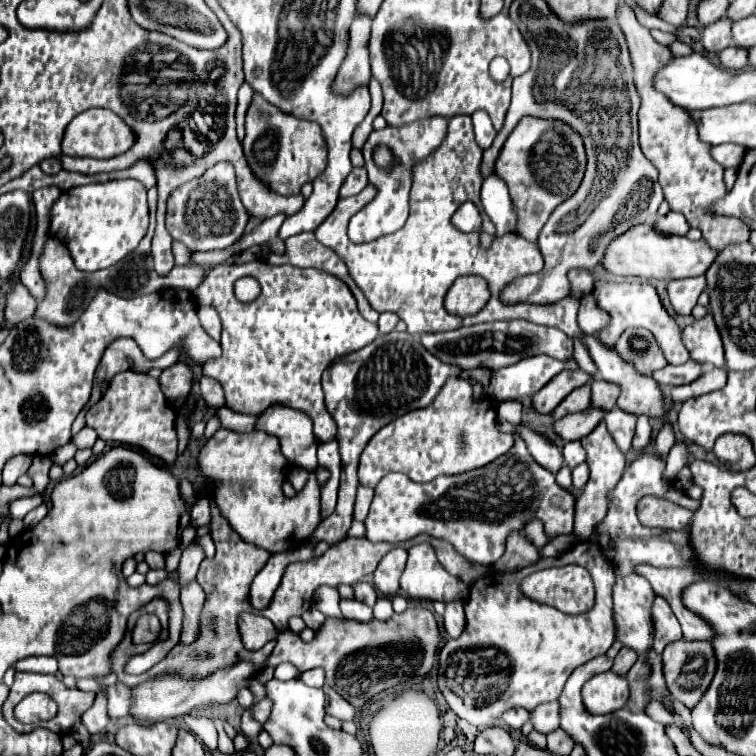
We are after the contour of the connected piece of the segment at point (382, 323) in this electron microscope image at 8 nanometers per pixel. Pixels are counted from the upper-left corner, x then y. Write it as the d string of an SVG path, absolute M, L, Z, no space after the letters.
M382 313L378 319L378 329L380 329L380 333L390 333L390 331L394 331L396 323L398 323L398 317L394 313Z

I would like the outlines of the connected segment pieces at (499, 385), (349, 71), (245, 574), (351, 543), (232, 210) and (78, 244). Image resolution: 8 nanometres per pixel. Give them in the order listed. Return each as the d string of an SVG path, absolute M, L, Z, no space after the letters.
M524 357L516 365L492 371L488 397L498 401L530 397L566 367L566 361L554 357Z
M356 15L350 25L348 55L342 61L338 75L332 84L333 91L340 95L352 93L362 85L370 83L370 61L368 61L368 39L370 39L372 17Z
M212 501L212 523L210 525L212 525L212 539L216 541L216 555L214 555L214 559L206 559L200 565L200 571L196 575L198 585L206 593L204 609L202 609L202 615L200 615L200 633L198 633L198 639L192 641L190 645L174 647L166 655L166 659L162 659L158 665L154 665L150 669L150 673L144 673L144 675L128 675L128 673L124 673L124 663L126 663L126 659L130 659L132 653L142 653L142 651L146 651L146 649L152 647L152 643L144 643L144 645L134 645L132 647L132 629L134 629L134 625L136 625L136 621L138 621L140 615L154 613L160 619L162 633L160 633L158 641L164 639L166 633L168 633L168 601L164 601L164 597L152 599L150 605L144 605L144 609L138 609L138 611L134 611L130 615L130 619L128 619L128 631L126 631L124 639L118 643L118 647L112 651L110 663L112 663L112 673L118 675L118 683L134 687L140 681L148 681L148 679L158 677L162 673L184 675L184 679L200 679L200 677L212 675L216 669L224 669L228 665L236 665L238 661L250 661L256 669L264 667L264 661L266 661L268 653L272 653L276 641L266 643L258 651L248 651L242 645L236 621L238 621L238 615L242 611L252 611L252 607L250 607L250 585L252 585L252 579L258 575L258 571L266 565L270 553L264 551L264 549L260 549L260 547L256 547L256 545L252 545L252 543L246 543L240 535L236 535L230 529L228 521L220 515L220 511L218 511L218 507L216 507L214 501Z
M344 537L344 541L340 541L340 545L334 545L330 547L324 555L320 557L314 557L310 561L302 561L302 563L290 563L284 571L284 577L282 577L282 583L278 585L270 605L262 611L264 617L268 617L278 631L284 631L288 629L288 619L292 615L302 615L304 609L308 607L308 603L312 601L312 595L314 591L320 587L320 585L332 585L332 587L338 587L338 585L354 585L358 583L362 577L368 577L376 571L376 565L380 563L380 559L392 551L396 545L388 545L388 543L372 543L364 537L360 539L354 539L354 537Z
M218 163L210 167L202 177L188 181L170 195L166 229L190 251L212 251L234 245L244 235L248 219L250 215L246 213L236 191L234 167L230 163Z
M134 179L72 187L62 191L50 209L50 237L62 241L74 257L74 265L84 271L96 271L118 263L136 249L146 231L146 189Z

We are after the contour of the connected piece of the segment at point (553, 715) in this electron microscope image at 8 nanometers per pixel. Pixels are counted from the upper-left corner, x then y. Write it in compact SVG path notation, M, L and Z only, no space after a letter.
M558 701L544 703L544 705L538 705L532 711L532 725L534 725L536 731L548 735L548 731L558 729L558 723L560 723L558 717L560 717L560 713L558 713Z

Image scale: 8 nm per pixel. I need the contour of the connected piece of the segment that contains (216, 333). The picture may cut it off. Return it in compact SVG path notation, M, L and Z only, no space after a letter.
M198 307L198 317L200 317L200 325L204 327L204 331L218 341L220 339L220 317L218 317L216 309L214 307Z

